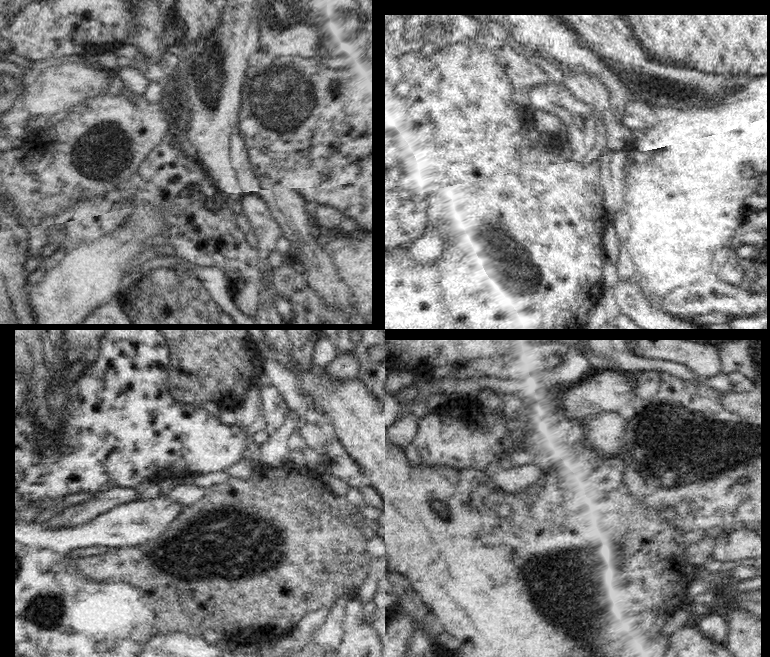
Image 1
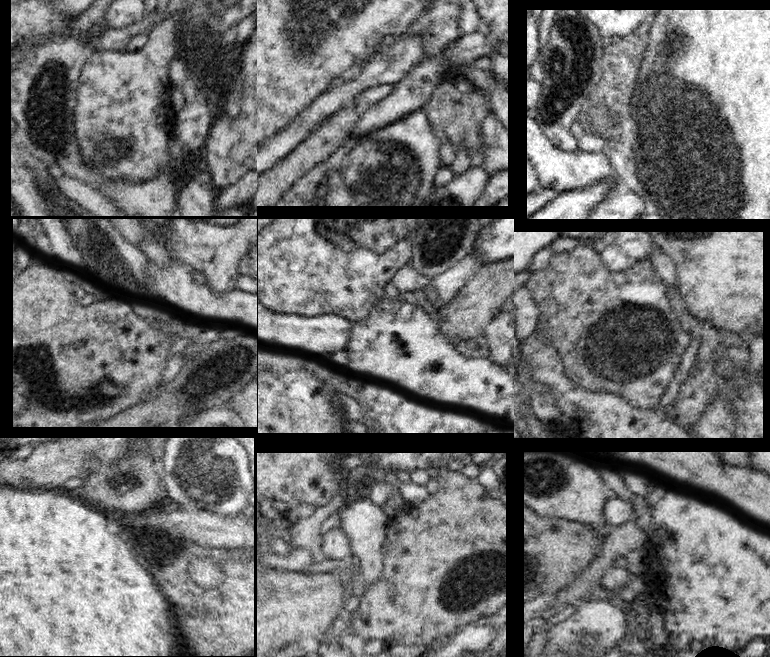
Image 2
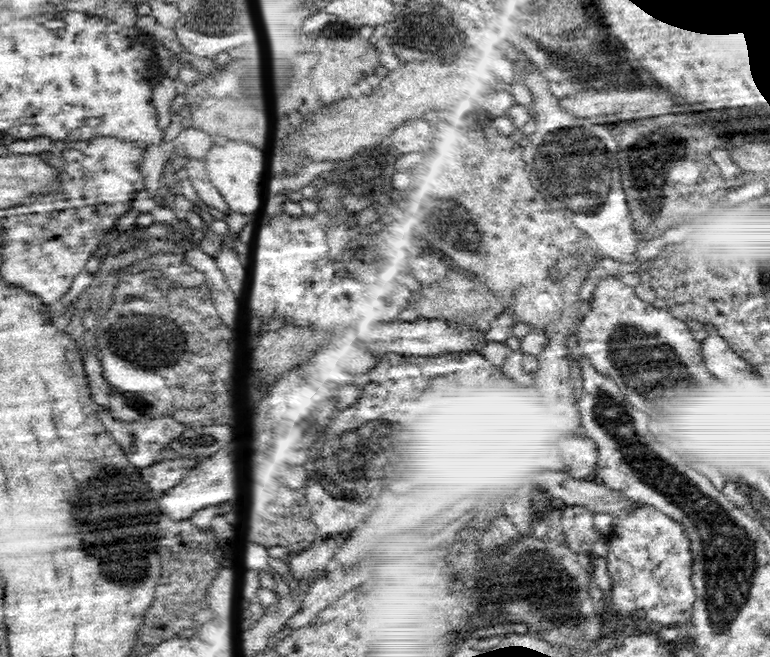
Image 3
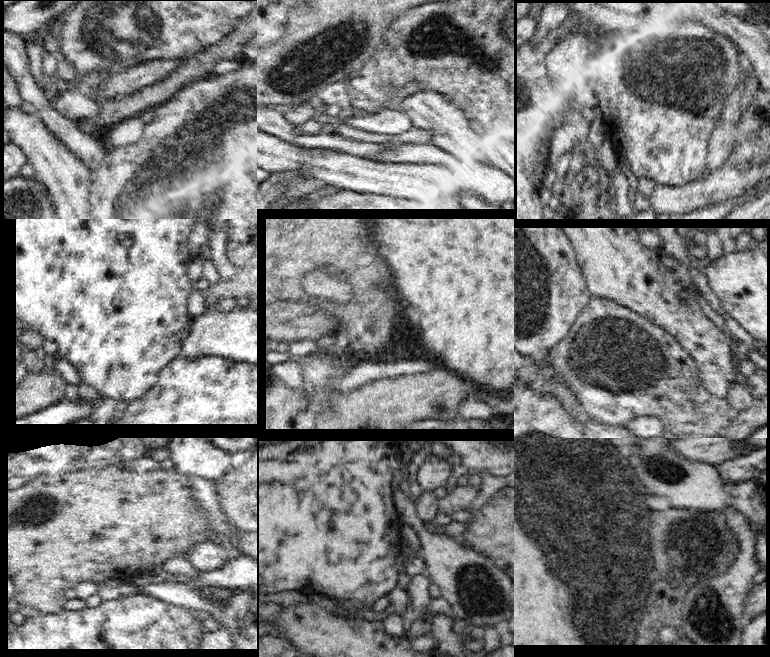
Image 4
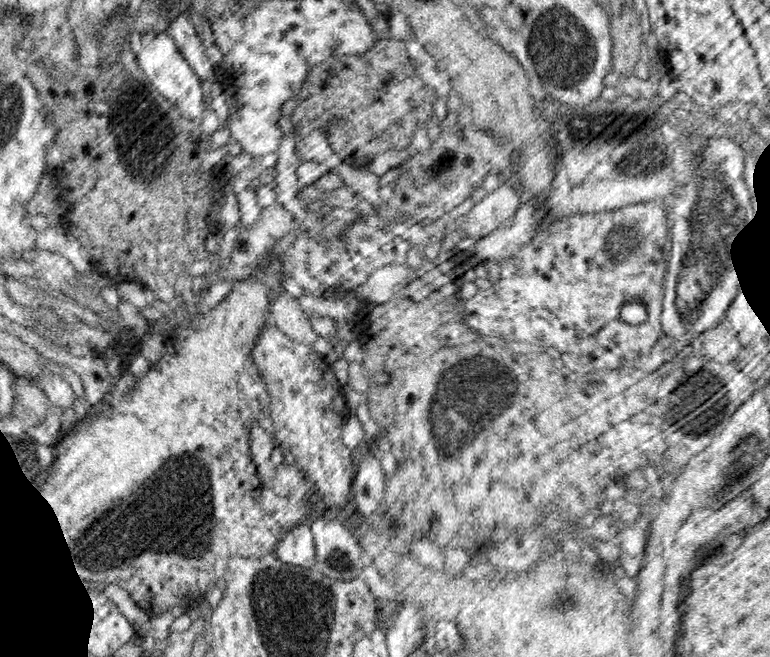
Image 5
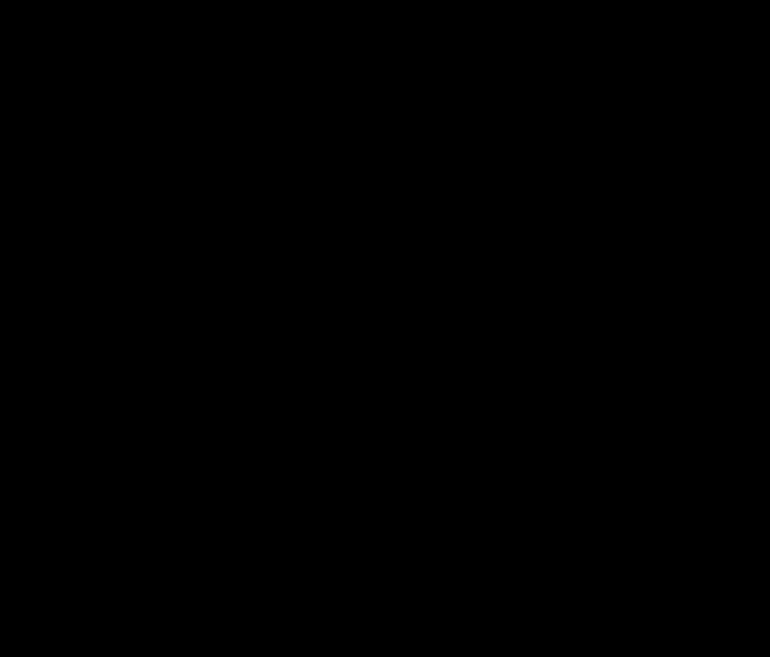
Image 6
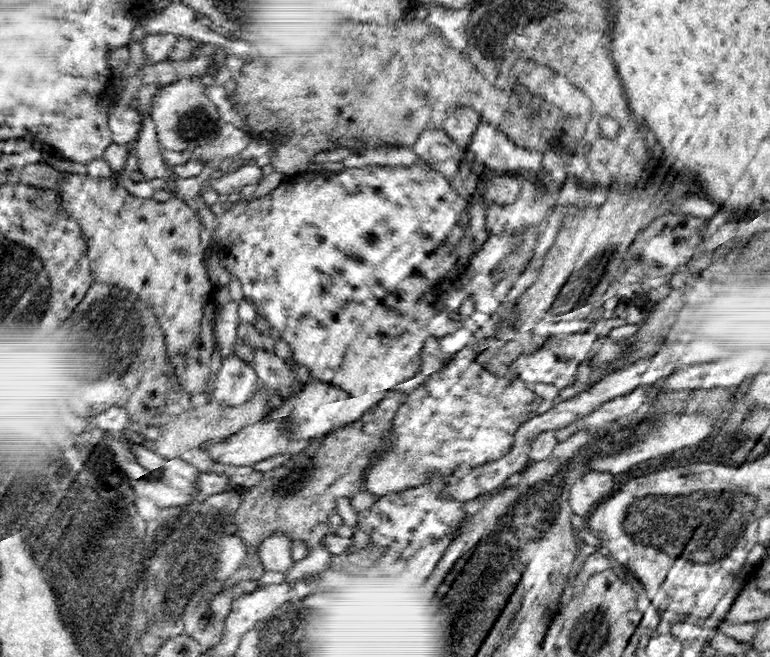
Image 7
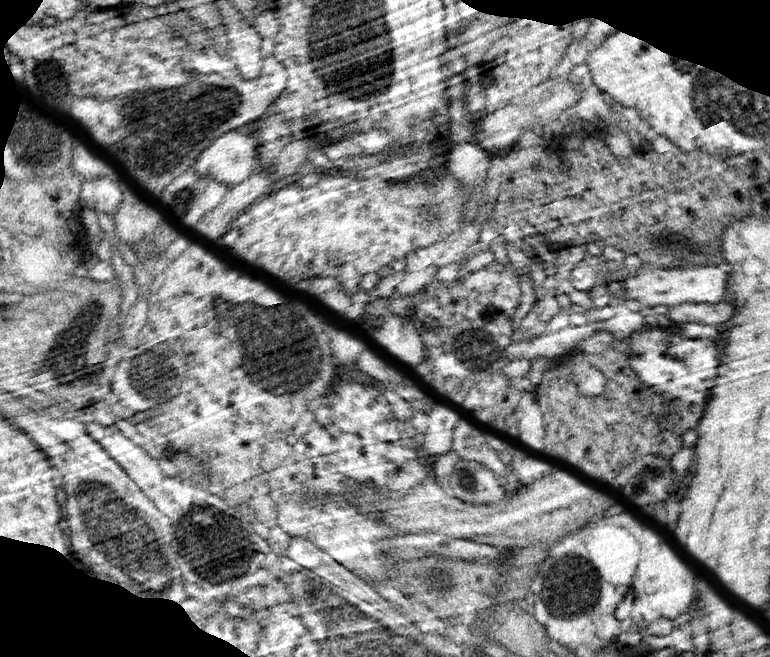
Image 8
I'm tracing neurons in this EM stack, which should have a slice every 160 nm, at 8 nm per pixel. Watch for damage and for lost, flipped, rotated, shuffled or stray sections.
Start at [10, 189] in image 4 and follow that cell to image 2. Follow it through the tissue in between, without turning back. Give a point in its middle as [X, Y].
[501, 10]

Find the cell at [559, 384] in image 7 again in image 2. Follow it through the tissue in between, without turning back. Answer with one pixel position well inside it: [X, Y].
[292, 336]

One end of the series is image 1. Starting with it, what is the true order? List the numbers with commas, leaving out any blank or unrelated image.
1, 5, 8, 3, 2, 4, 7

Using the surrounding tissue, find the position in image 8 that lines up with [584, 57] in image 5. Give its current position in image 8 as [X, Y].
[555, 608]

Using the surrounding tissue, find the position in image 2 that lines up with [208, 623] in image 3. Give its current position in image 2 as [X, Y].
[591, 53]

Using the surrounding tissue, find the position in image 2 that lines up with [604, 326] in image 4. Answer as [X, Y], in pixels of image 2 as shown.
[645, 373]

